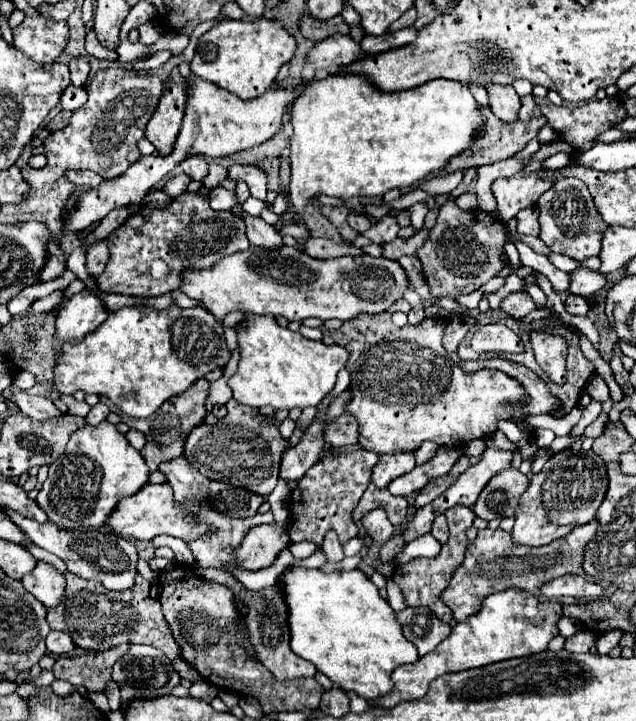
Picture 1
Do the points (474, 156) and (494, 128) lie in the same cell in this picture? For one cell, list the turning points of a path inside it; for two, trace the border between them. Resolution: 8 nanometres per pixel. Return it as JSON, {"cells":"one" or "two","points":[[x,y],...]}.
{"cells":"one","points":[[484,142]]}

